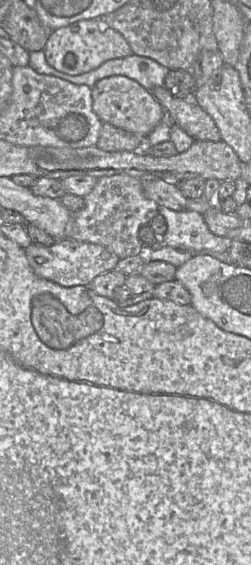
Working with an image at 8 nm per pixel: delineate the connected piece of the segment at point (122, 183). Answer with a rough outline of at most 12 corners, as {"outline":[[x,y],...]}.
{"outline":[[102,176],[67,238],[139,256],[158,214],[142,180]]}

